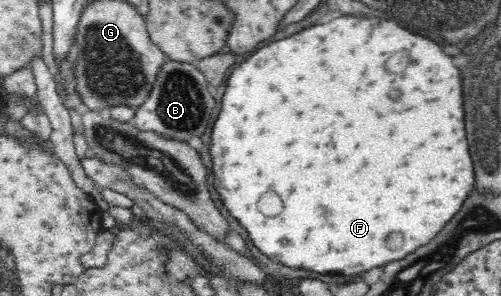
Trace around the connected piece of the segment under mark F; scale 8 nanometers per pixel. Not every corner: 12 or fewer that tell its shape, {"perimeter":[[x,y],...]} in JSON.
{"perimeter":[[338,17],[226,79],[212,187],[274,263],[404,259],[474,173],[432,41]]}

